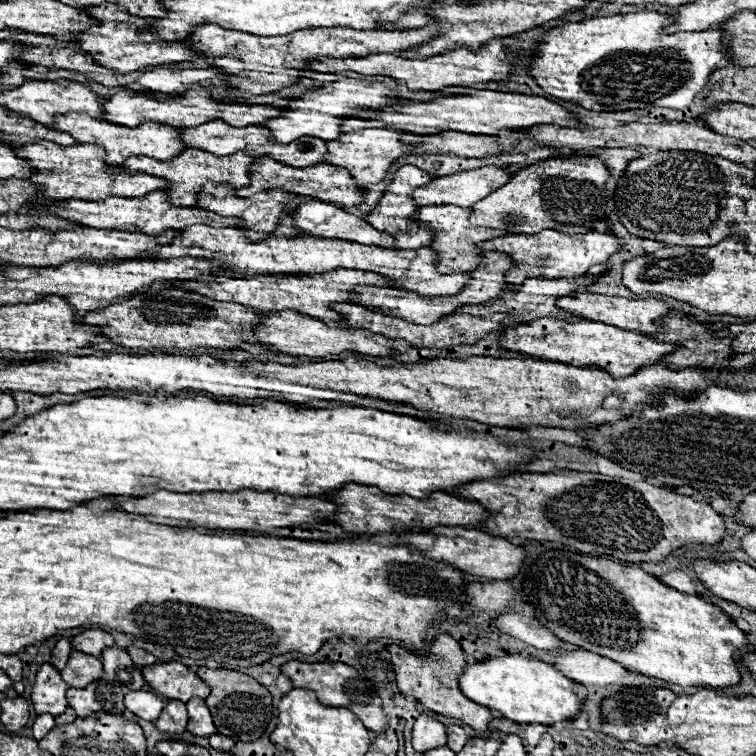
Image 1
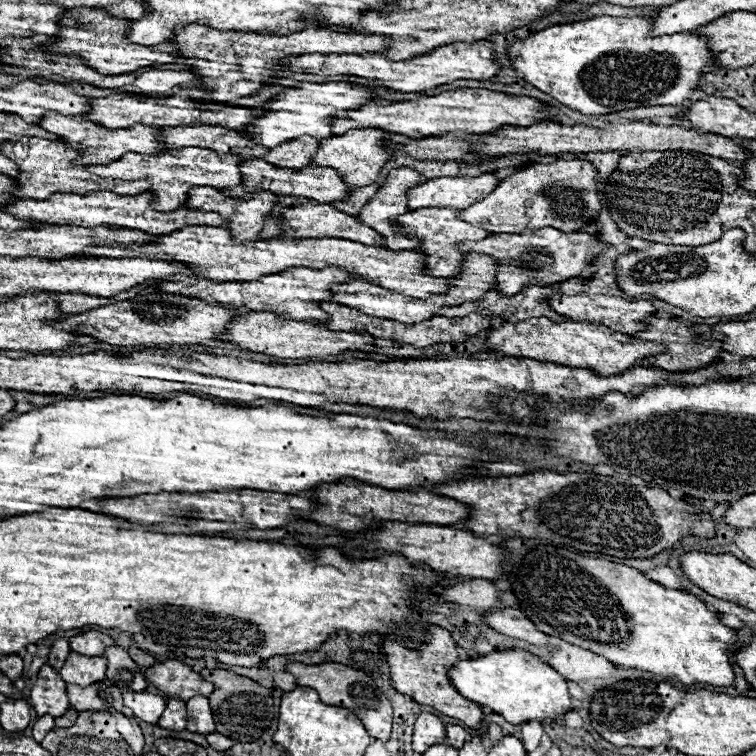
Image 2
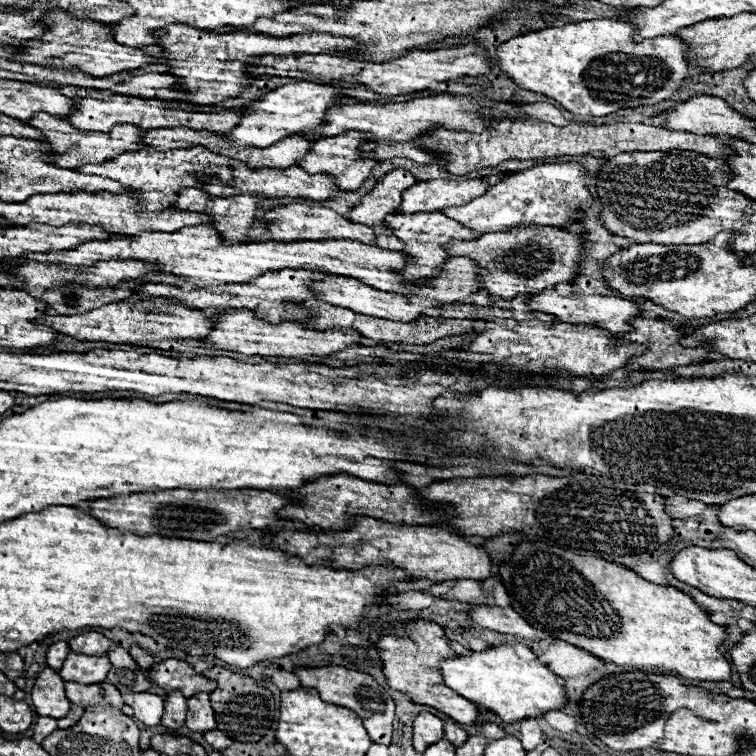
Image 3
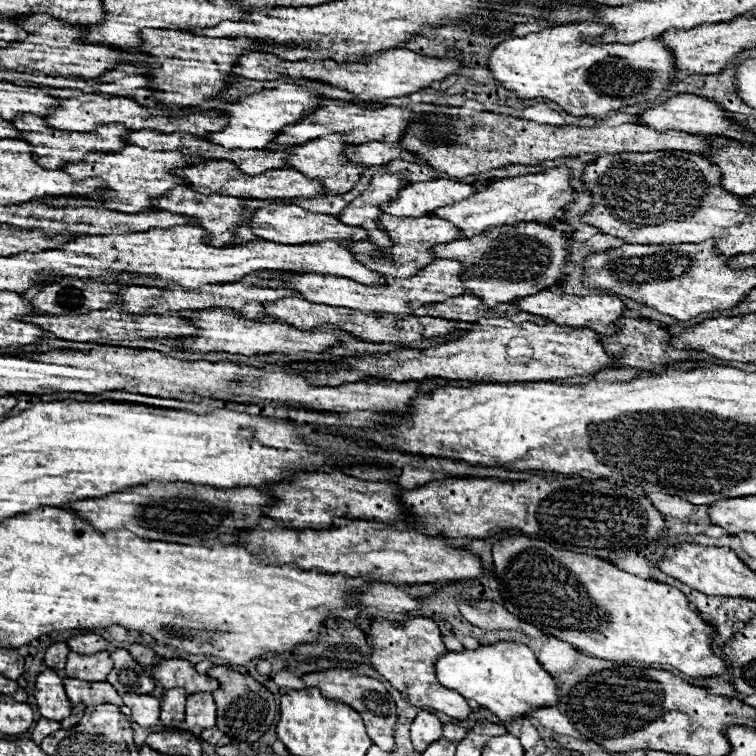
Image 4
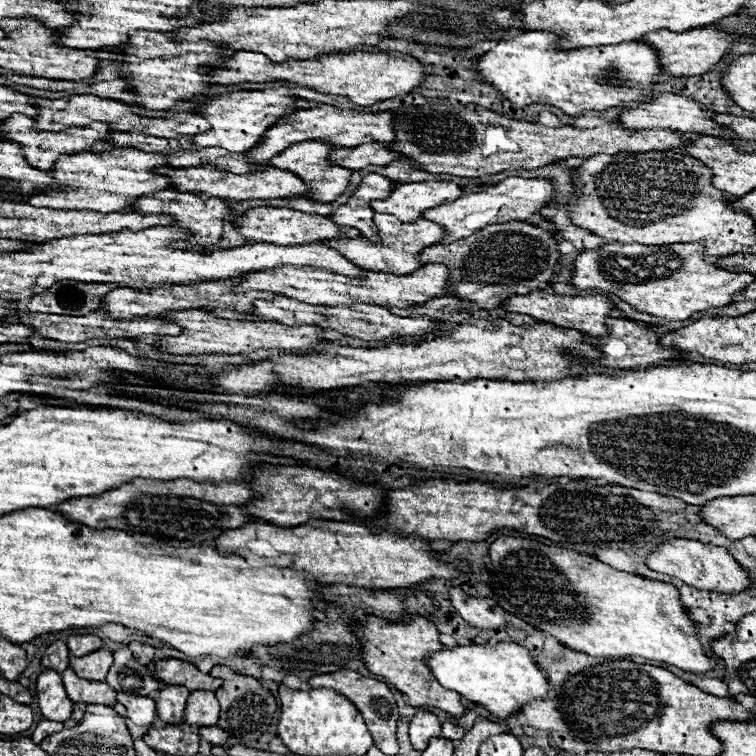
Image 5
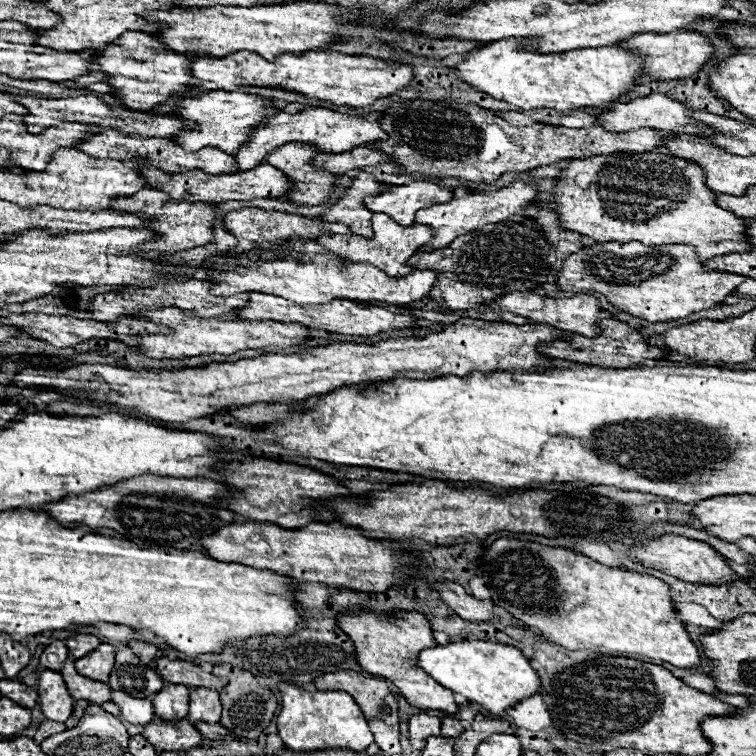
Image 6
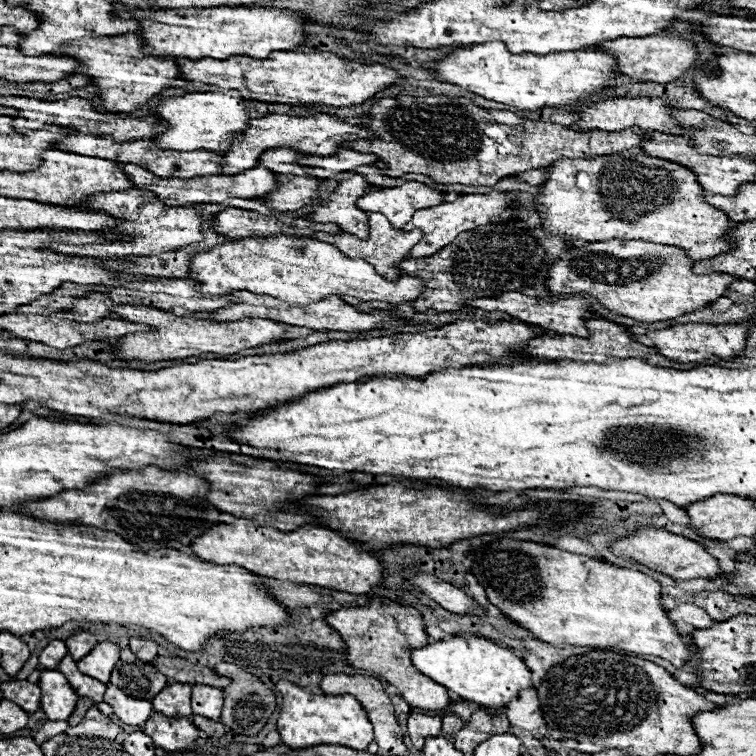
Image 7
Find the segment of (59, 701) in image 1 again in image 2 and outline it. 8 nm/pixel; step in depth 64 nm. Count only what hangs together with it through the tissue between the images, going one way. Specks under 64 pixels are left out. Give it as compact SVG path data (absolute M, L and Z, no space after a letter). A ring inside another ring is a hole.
M44 664L38 672L38 680L32 688L32 706L38 716L64 716L70 708L68 696L66 696L66 682L60 678L60 674Z

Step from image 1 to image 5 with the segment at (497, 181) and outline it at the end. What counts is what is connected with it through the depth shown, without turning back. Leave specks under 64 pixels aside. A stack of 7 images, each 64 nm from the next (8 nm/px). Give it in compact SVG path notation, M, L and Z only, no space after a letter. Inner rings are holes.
M412 182L398 184L386 200L374 200L370 206L374 212L392 214L402 222L414 222L422 216L424 210L454 202L460 196L462 188L454 182Z

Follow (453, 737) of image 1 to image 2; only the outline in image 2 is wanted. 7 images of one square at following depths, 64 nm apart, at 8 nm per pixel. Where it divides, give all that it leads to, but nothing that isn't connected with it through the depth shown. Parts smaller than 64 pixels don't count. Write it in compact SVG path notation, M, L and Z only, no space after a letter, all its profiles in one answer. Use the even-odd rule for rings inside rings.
M454 724L446 726L446 744L454 746L458 750L466 744L466 740L468 740L468 732L462 726L454 726Z

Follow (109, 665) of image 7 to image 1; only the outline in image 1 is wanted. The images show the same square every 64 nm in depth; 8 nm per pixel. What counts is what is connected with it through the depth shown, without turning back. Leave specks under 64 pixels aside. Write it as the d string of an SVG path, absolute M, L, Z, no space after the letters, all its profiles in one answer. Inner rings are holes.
M72 652L66 668L60 672L62 680L74 688L86 688L90 682L102 678L104 668L100 658L86 656L84 652Z

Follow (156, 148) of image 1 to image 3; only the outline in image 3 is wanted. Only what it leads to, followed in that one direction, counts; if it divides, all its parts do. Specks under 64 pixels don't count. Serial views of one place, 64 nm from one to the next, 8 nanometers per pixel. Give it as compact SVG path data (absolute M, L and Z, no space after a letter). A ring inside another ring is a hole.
M40 112L38 116L32 116L28 120L28 124L32 128L38 128L42 132L48 134L48 144L54 148L54 158L50 160L52 164L58 164L58 168L76 168L76 166L84 166L84 164L100 164L108 158L114 158L122 152L128 150L140 150L146 148L140 140L142 140L142 130L134 128L132 124L118 124L114 126L110 132L84 132L78 128L72 128L66 120L58 118L58 116L50 116Z

